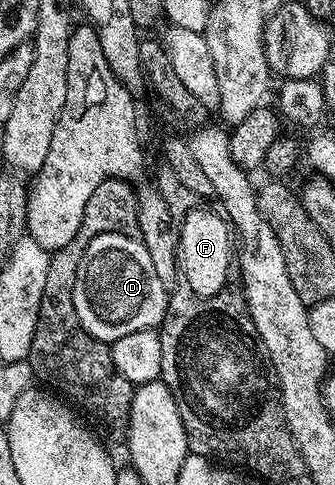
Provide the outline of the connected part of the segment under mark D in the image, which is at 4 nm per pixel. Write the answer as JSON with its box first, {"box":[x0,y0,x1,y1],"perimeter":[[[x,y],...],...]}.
{"box":[70,233,168,343],"perimeter":[[[102,233],[85,247],[77,267],[70,305],[77,311],[77,319],[90,337],[110,343],[124,335],[133,335],[133,331],[160,326],[166,315],[168,298],[168,286],[157,279],[151,252],[139,237]]]}

